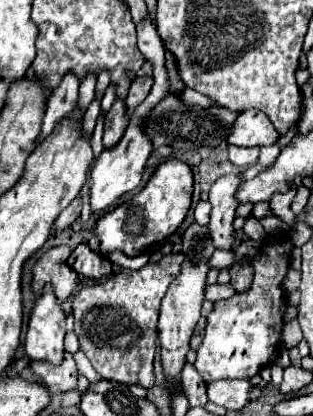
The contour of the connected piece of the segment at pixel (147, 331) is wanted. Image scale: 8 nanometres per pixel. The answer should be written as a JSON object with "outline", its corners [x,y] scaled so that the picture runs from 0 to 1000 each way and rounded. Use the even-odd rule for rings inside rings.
{"outline":[[[540,608],[502,632],[470,632],[457,647],[393,647],[374,661],[342,666],[342,675],[272,685],[240,704],[240,805],[252,810],[259,844],[278,853],[316,901],[406,925],[438,921],[463,935],[489,930],[508,733],[540,680],[572,661],[578,632],[578,608]]]}

